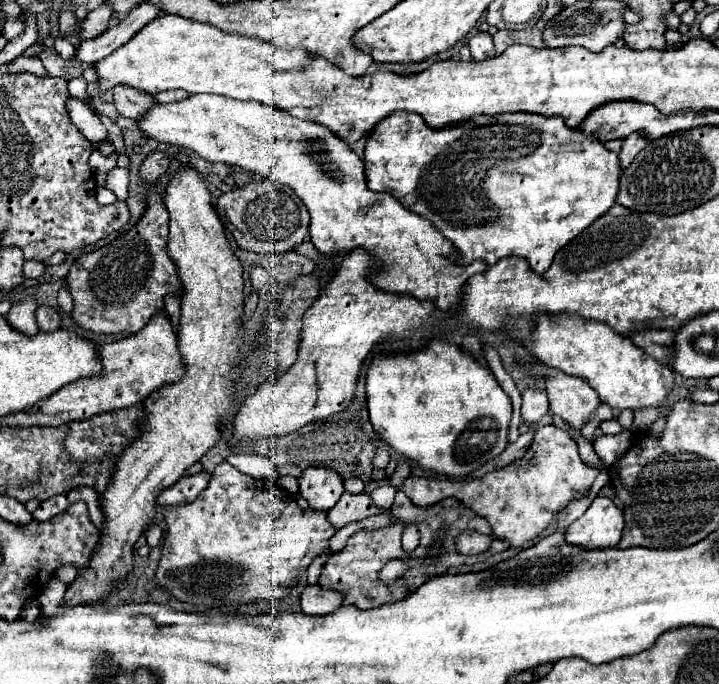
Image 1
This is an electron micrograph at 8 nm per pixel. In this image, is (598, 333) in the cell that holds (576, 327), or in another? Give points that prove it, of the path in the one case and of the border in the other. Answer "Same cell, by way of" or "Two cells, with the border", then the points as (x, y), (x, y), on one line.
Same cell, by way of (590, 336)

